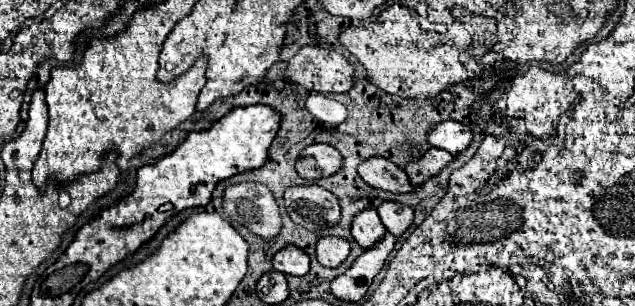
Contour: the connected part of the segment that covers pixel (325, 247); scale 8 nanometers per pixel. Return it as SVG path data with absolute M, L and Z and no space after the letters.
M340 237L318 239L316 257L318 257L320 265L324 265L324 267L338 267L340 263L346 261L348 253L350 253L350 245L346 239L340 239Z

